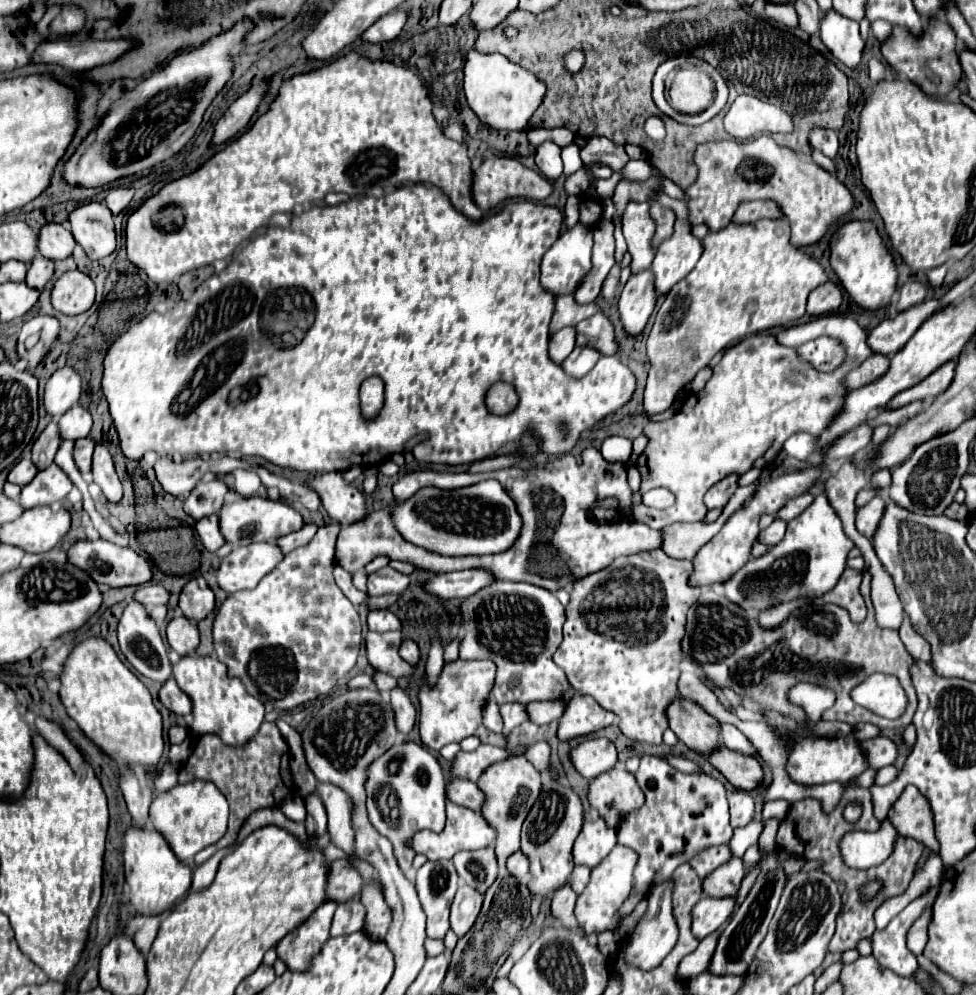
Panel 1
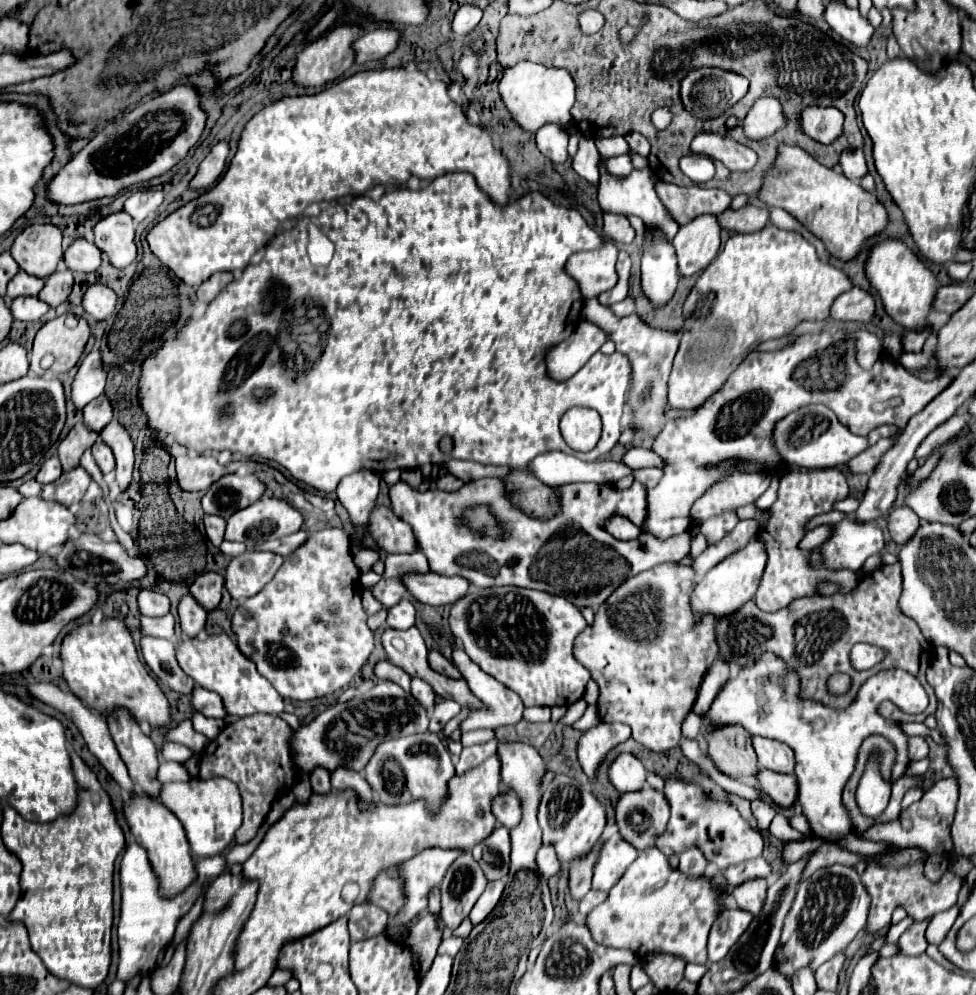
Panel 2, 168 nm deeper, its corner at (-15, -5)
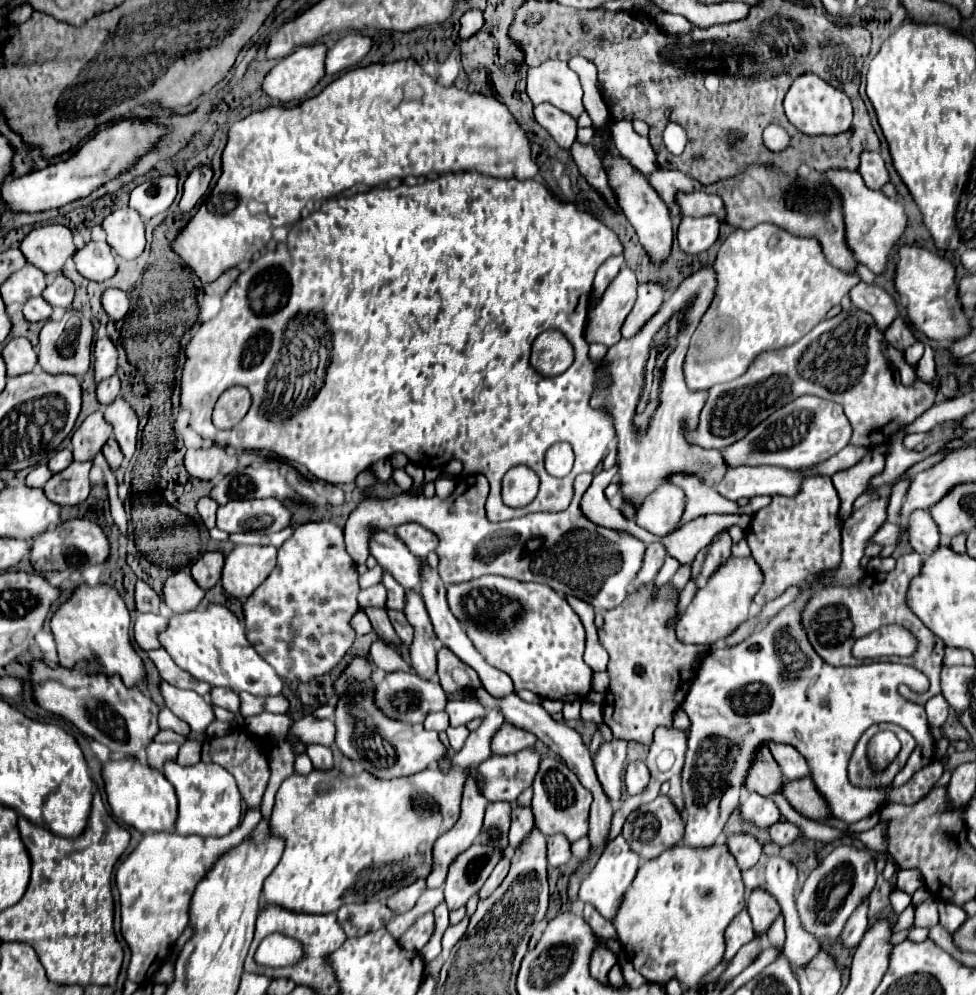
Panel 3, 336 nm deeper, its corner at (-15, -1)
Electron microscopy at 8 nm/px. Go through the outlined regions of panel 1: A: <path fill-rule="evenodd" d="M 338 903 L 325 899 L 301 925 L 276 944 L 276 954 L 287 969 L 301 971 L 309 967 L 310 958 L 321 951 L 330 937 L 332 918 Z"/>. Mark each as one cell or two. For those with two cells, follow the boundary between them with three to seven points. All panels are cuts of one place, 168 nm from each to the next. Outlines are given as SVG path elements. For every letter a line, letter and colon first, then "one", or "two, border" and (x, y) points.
A: one

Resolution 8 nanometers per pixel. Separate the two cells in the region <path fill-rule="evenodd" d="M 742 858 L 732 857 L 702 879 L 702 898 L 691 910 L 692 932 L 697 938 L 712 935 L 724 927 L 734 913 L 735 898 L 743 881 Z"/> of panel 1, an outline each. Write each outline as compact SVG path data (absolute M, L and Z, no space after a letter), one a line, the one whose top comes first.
M732 857L702 879L702 892L713 898L736 897L744 875L742 858Z
M702 895L702 898L693 905L690 914L693 935L702 939L712 935L719 927L723 928L734 913L735 898L731 896L713 898Z

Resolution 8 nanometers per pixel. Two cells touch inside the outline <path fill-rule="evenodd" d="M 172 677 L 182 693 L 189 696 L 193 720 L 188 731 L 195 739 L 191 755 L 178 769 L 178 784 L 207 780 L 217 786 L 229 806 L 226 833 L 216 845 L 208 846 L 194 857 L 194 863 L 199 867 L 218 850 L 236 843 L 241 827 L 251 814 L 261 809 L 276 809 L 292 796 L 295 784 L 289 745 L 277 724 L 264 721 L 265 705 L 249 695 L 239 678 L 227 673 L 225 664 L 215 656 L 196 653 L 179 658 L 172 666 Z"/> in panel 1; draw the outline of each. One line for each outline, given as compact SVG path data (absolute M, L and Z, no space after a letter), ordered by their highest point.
M196 653L181 657L172 666L172 677L182 693L189 696L192 705L193 720L188 725L191 738L210 735L218 737L222 745L236 748L256 737L264 722L265 705L249 695L239 678L228 674L225 664L219 662L215 656L201 656Z
M267 721L263 722L252 741L236 748L224 746L218 741L218 737L210 735L195 738L191 755L178 769L178 784L187 784L194 780L207 780L213 783L225 796L229 806L228 828L224 837L221 837L216 845L208 846L208 849L194 857L194 863L198 867L207 862L218 850L234 845L241 827L251 814L261 809L276 809L295 791L289 745L283 739L277 724Z

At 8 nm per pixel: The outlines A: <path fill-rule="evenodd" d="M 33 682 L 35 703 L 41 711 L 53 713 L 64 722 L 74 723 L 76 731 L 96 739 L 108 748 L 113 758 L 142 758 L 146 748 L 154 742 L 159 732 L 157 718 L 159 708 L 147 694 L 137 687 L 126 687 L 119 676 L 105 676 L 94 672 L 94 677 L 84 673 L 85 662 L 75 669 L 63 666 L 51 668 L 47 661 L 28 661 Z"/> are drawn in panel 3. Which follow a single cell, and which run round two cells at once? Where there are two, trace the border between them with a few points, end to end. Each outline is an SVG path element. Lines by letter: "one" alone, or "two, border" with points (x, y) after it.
A: one

